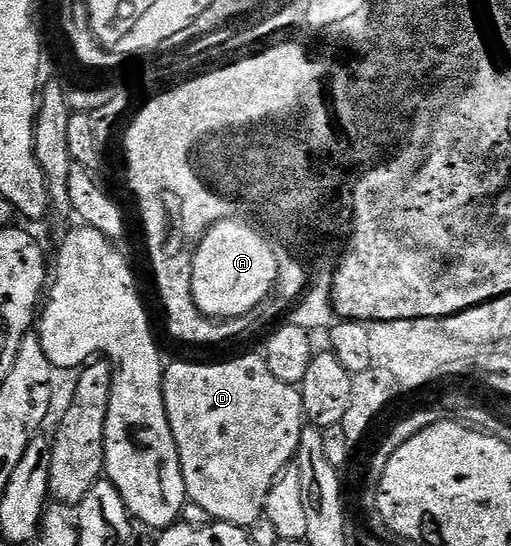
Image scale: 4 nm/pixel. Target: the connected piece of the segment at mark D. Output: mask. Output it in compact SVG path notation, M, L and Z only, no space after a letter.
M260 355L220 361L217 365L176 361L164 371L164 402L170 431L178 447L189 502L216 521L241 527L256 525L264 517L266 499L274 483L293 464L302 431L306 428L299 388L282 383L282 379L274 379L270 367Z

